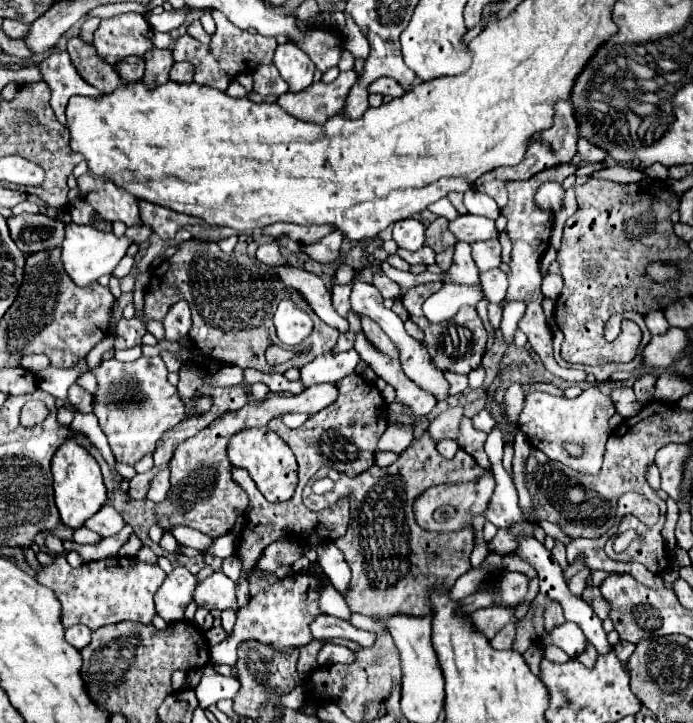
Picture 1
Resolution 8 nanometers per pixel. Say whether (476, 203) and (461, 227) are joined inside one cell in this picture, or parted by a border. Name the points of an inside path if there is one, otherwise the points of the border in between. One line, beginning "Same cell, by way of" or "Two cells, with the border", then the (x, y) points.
Two cells, with the border (467, 213), (485, 216), (486, 218), (490, 218), (490, 220), (495, 220)

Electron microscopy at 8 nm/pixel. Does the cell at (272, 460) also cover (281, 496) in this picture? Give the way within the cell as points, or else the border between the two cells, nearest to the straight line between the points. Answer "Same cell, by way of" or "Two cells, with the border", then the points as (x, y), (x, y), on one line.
Same cell, by way of (276, 478)

